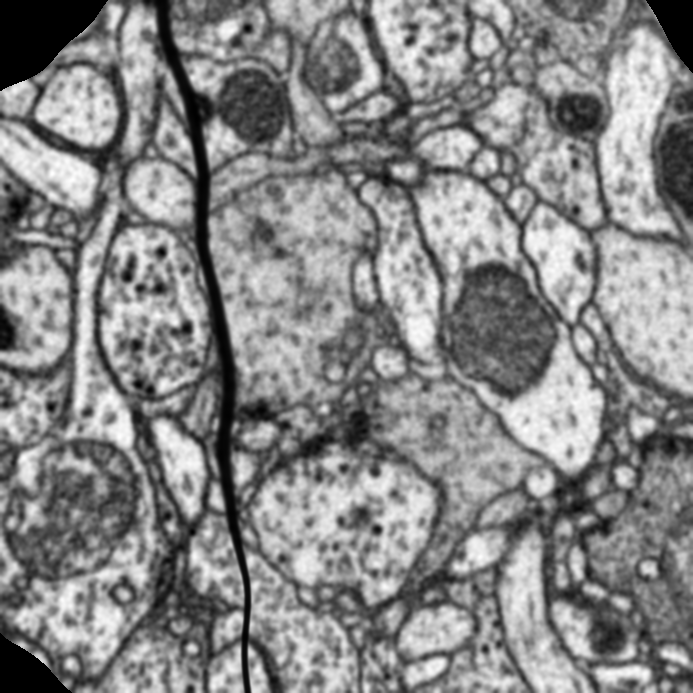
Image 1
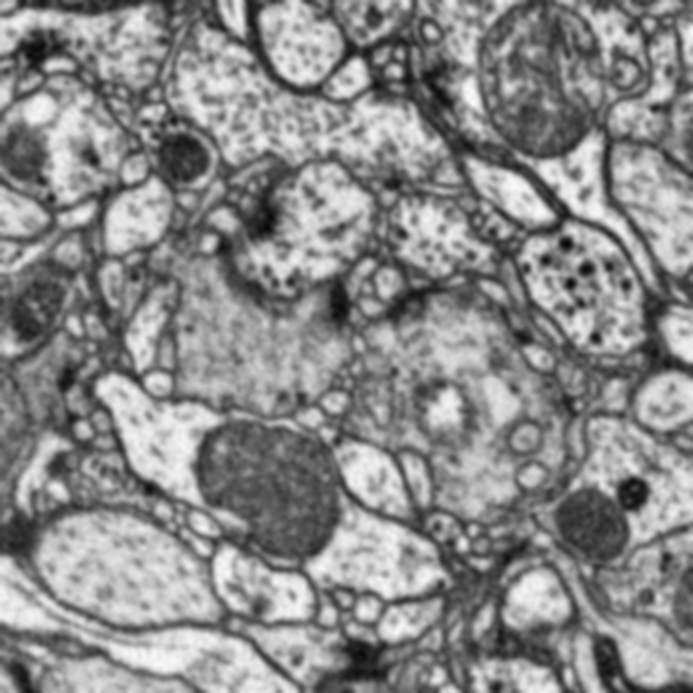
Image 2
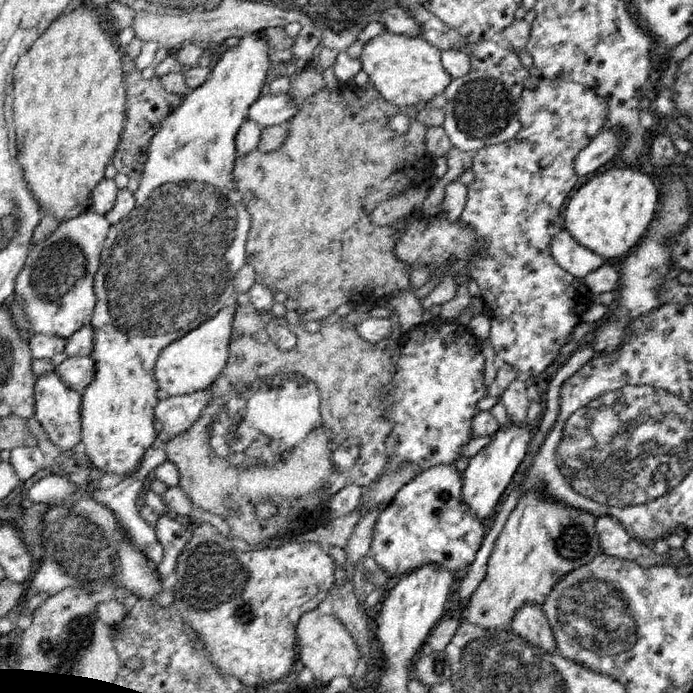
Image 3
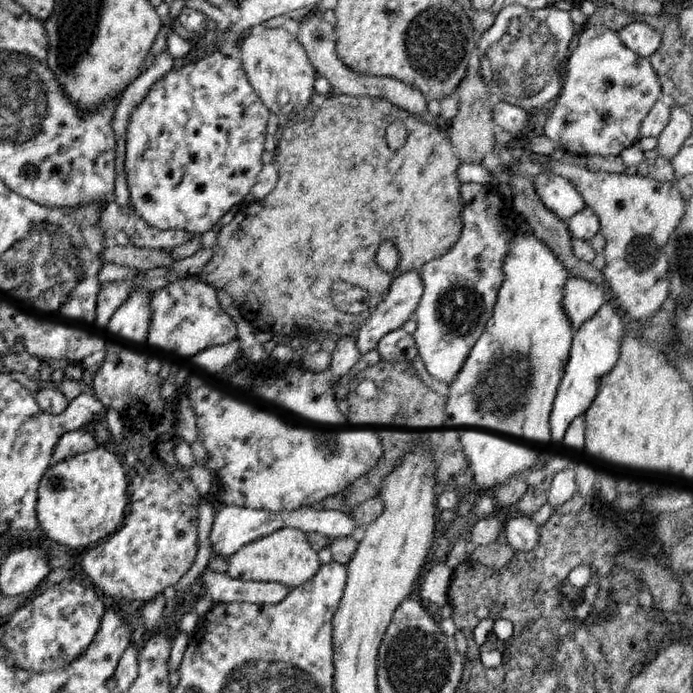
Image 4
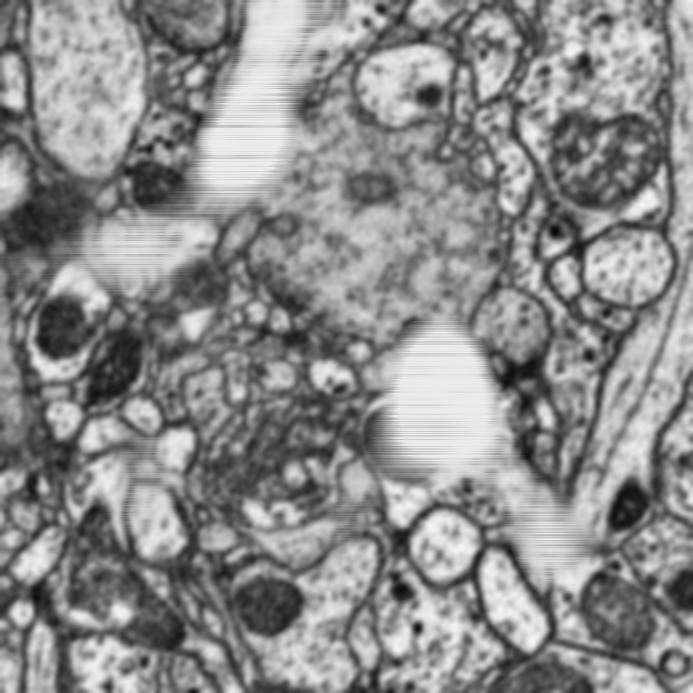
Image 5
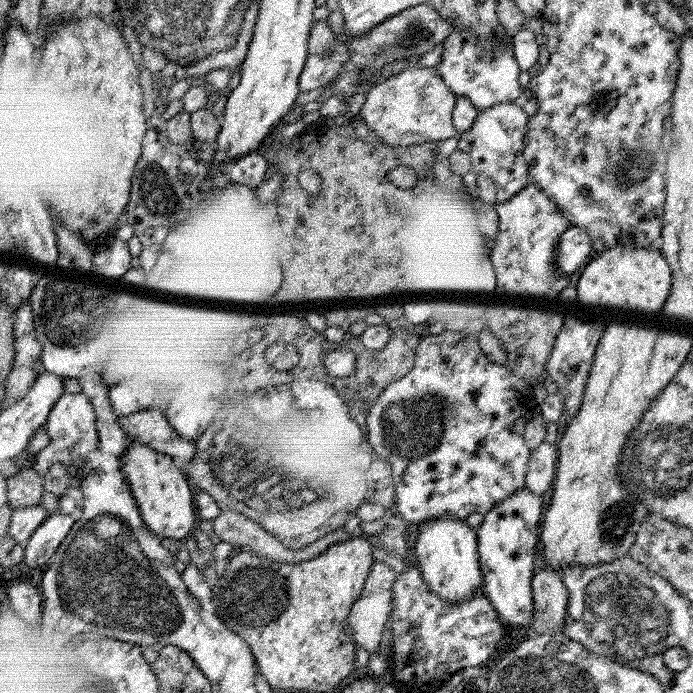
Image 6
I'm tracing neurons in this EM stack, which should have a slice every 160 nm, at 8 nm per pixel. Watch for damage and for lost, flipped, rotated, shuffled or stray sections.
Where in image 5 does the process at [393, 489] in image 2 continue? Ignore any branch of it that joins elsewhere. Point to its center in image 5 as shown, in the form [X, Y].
[176, 448]

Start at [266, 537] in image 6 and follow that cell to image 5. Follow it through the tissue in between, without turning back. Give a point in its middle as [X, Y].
[218, 537]

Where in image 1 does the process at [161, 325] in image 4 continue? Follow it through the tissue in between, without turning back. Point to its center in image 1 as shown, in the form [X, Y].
[257, 436]

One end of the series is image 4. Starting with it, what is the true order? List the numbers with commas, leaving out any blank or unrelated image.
4, 1, 2, 3, 6, 5

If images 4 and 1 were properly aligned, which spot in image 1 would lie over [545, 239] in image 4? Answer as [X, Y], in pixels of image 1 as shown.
[454, 187]

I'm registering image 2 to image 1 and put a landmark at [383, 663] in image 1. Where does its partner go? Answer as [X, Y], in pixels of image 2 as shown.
[178, 147]

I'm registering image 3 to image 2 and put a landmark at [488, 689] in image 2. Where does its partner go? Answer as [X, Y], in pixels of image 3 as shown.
[15, 512]

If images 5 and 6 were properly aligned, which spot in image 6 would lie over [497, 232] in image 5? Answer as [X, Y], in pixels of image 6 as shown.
[494, 257]

